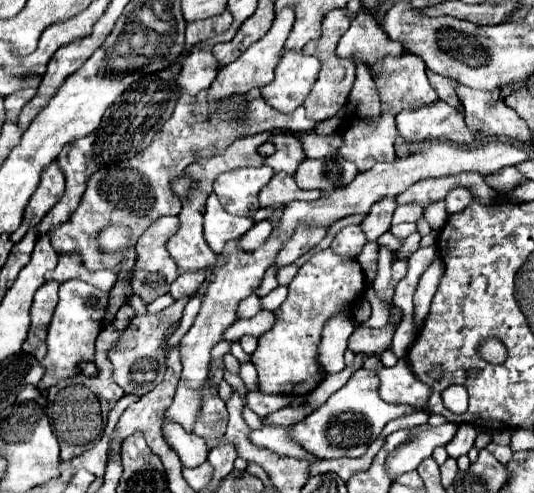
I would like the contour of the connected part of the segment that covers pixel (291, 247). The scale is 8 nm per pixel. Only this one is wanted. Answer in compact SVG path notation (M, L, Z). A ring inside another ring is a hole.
M299 227L297 233L285 245L285 249L279 251L279 255L275 259L275 267L279 269L279 267L285 267L285 265L291 265L293 261L297 261L311 247L315 247L325 237L325 233L327 233L327 229L305 229L305 227Z

